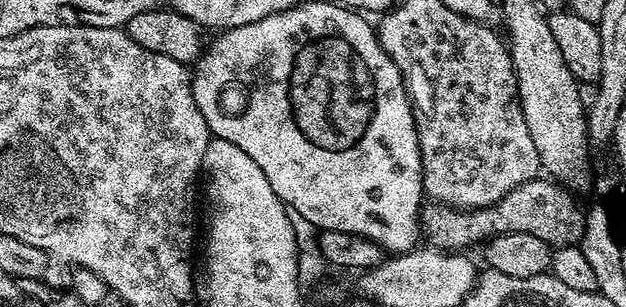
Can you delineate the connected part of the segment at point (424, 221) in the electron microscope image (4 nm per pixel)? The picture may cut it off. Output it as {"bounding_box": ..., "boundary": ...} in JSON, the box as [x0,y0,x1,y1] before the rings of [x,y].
{"bounding_box":[419,176,584,252],"boundary":[[[540,176],[513,188],[493,206],[482,206],[478,210],[461,210],[458,206],[443,206],[440,202],[431,202],[424,205],[419,212],[419,228],[426,245],[444,252],[464,251],[470,242],[482,243],[495,234],[508,234],[509,232],[529,232],[529,236],[537,236],[545,240],[552,248],[560,246],[579,246],[583,241],[584,207],[575,203],[570,189]]]}

